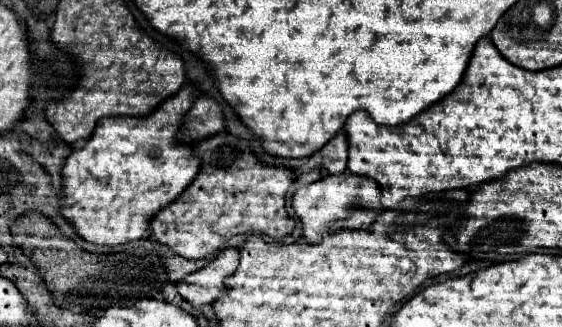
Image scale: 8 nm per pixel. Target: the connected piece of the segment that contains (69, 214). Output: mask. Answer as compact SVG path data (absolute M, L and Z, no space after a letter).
M183 86L175 96L167 98L155 114L149 116L107 116L97 122L93 136L85 142L83 148L69 154L65 166L61 170L63 184L61 184L61 202L59 210L61 216L75 226L75 232L97 246L117 246L127 244L139 238L149 238L149 220L155 216L157 210L171 204L197 176L199 172L199 158L193 156L191 146L177 144L175 136L179 132L179 124L187 110L193 104L195 88Z

